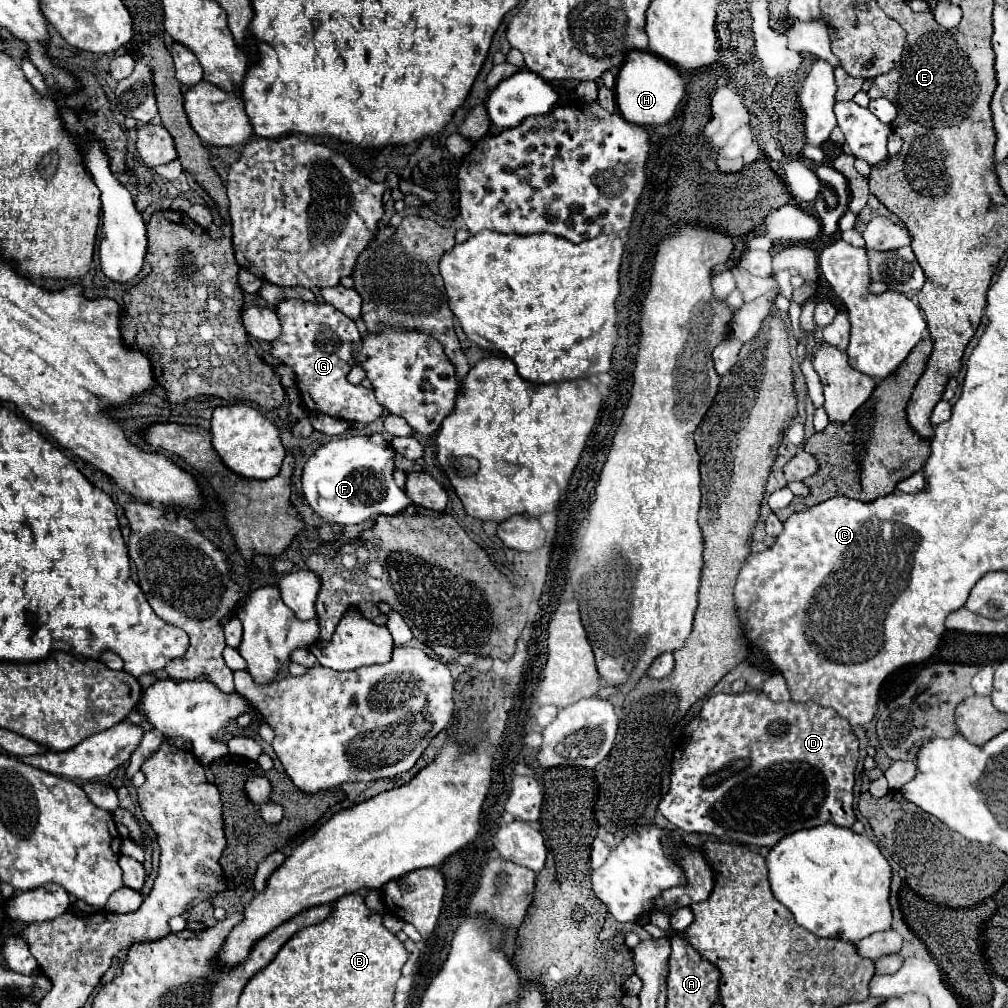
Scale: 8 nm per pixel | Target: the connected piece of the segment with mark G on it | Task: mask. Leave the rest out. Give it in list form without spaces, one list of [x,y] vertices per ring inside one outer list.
[[[297,298],[281,300],[275,306],[275,312],[281,322],[281,334],[269,344],[269,352],[281,364],[293,368],[305,408],[347,422],[375,422],[383,414],[383,406],[375,400],[373,390],[353,386],[345,378],[355,366],[353,348],[361,340],[355,322],[327,302],[305,302]]]

